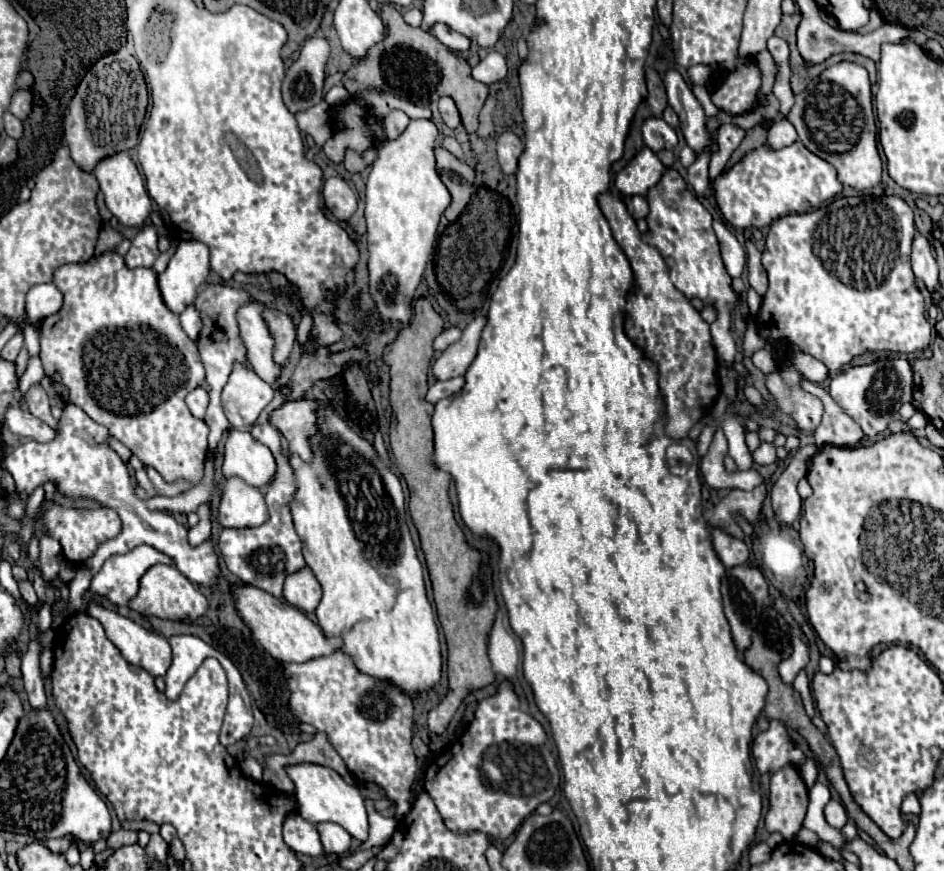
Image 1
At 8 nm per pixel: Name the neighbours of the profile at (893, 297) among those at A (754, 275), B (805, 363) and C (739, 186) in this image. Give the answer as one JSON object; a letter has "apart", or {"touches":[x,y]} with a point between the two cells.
{"A":{"touches":[766,274]},"B":{"touches":[818,359]},"C":{"touches":[806,212]}}

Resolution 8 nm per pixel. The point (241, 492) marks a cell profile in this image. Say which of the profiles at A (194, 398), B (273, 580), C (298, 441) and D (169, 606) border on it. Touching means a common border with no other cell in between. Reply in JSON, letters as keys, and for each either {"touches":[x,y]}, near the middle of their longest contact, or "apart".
{"A":"apart","B":{"touches":[260,524]},"C":"apart","D":"apart"}

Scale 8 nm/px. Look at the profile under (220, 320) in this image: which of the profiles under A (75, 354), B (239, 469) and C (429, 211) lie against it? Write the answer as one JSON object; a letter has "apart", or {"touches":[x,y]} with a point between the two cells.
{"A":{"touches":[200,359]},"B":{"touches":[224,435]},"C":"apart"}

